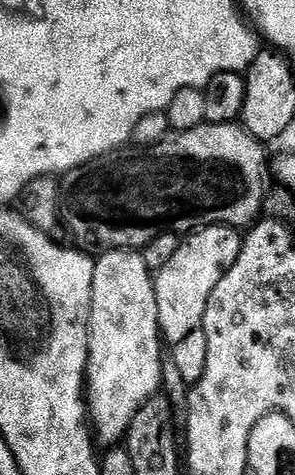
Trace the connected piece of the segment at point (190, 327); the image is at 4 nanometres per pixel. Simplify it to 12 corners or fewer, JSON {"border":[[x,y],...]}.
{"border":[[236,227],[186,235],[154,275],[159,332],[205,376],[205,308],[243,251]]}

